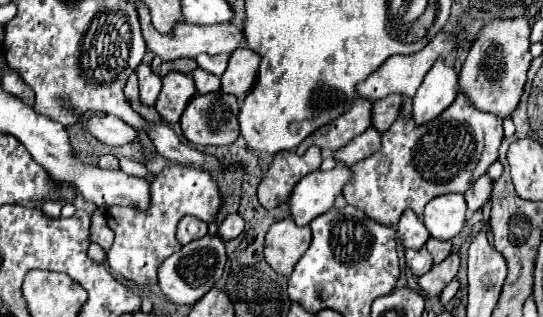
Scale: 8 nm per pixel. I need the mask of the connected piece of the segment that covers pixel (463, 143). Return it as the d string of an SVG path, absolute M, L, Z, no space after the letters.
M460 93L456 101L432 123L416 127L400 119L382 133L382 147L376 155L352 165L354 179L344 187L344 199L362 209L366 217L382 225L396 225L404 209L416 209L422 217L424 205L444 193L464 193L474 179L498 159L502 141L502 119L476 111Z

